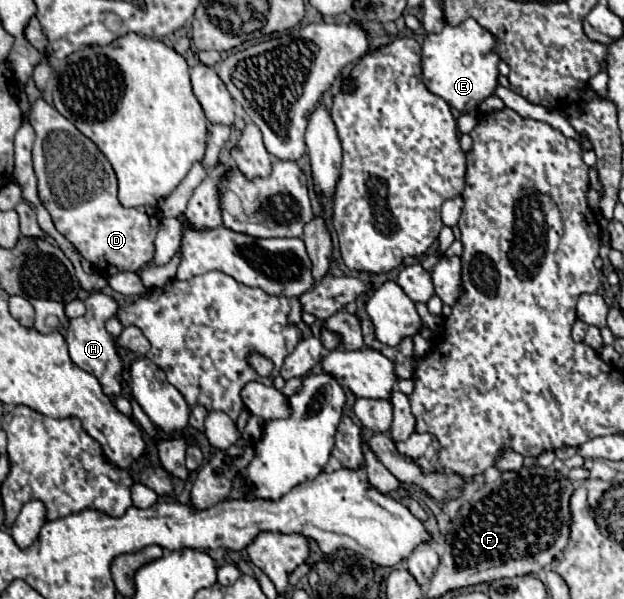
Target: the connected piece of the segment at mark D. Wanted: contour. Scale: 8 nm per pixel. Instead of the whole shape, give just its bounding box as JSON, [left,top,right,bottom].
[29,98,157,278]

